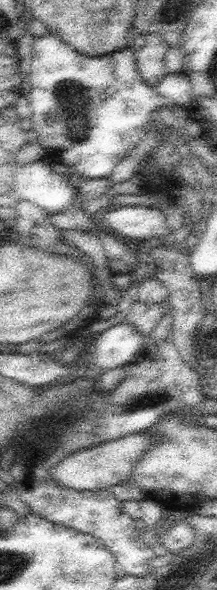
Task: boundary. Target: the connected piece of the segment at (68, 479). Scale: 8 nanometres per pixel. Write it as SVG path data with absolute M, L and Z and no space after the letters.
M146 431L136 433L124 438L107 441L100 445L85 447L80 451L65 457L52 470L53 479L60 488L68 488L73 491L95 491L110 488L131 481L131 473L138 459L152 445L152 436Z

